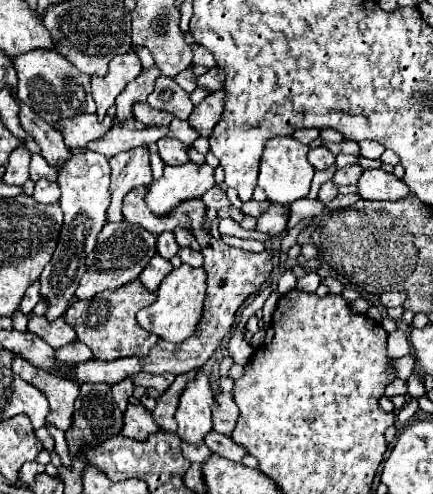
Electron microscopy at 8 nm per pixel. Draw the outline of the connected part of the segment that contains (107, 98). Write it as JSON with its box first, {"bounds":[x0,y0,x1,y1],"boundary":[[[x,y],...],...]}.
{"bounds":[92,53,142,115],"boundary":[[[136,53],[116,55],[104,77],[92,77],[92,95],[98,105],[98,115],[106,115],[108,107],[114,105],[116,97],[124,91],[124,87],[134,81],[142,71],[140,59]]]}

